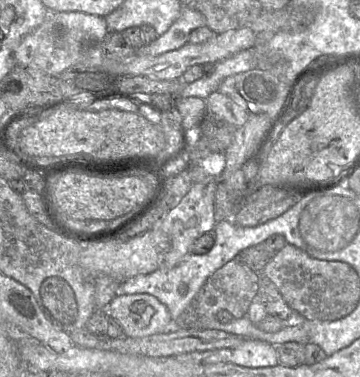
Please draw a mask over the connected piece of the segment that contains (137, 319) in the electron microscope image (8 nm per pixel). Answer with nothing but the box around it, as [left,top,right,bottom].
[107,294,181,337]

